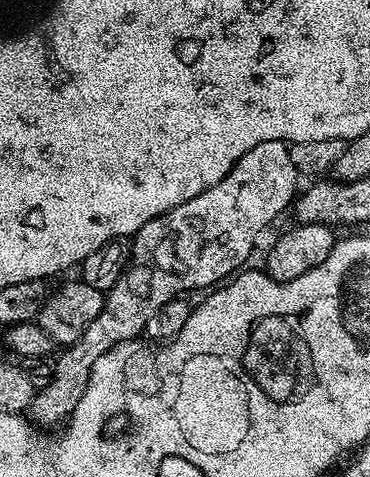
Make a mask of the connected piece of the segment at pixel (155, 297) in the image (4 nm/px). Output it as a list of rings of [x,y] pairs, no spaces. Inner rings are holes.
[[[266,140],[266,144],[254,144],[254,148],[250,148],[250,152],[246,152],[246,156],[242,156],[242,160],[238,160],[238,164],[234,164],[234,168],[230,168],[228,175],[218,180],[218,184],[194,196],[194,200],[186,200],[186,204],[170,208],[170,212],[150,220],[150,224],[142,224],[140,231],[131,239],[132,250],[130,246],[130,257],[120,279],[104,295],[104,307],[101,312],[82,332],[80,341],[59,351],[60,359],[52,370],[52,382],[42,386],[36,397],[32,399],[30,418],[33,423],[41,427],[52,426],[55,422],[63,423],[68,415],[74,412],[78,400],[82,400],[82,392],[86,392],[88,377],[98,356],[110,352],[110,348],[118,344],[139,339],[145,333],[148,322],[151,322],[168,301],[187,295],[187,290],[207,291],[233,277],[247,263],[244,261],[251,256],[252,249],[256,246],[256,237],[288,205],[289,209],[297,197],[298,175],[290,160],[288,147],[289,143],[278,140]]]

